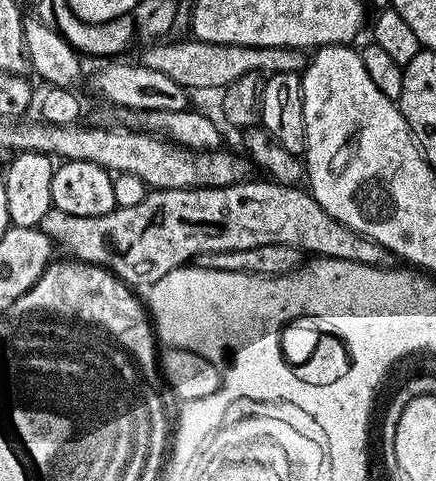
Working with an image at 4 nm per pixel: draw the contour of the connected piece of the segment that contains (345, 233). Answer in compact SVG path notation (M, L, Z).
M248 179L240 185L226 185L220 189L156 189L148 192L137 207L115 208L105 215L69 215L69 211L52 208L45 211L45 219L37 226L49 237L56 250L64 249L64 254L74 260L90 265L102 265L120 281L132 287L150 287L157 283L169 271L182 269L201 255L217 251L249 251L249 247L269 247L270 245L288 245L300 249L304 254L315 257L345 259L345 263L361 263L365 267L378 269L400 268L401 258L389 247L369 239L353 227L345 227L306 188L293 185L279 185L272 179L255 181Z

